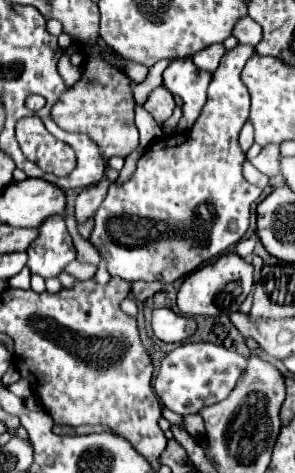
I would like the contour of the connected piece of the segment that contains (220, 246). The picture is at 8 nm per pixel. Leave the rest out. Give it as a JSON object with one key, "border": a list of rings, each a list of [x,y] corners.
{"border":[[[238,44],[224,54],[220,68],[214,72],[208,86],[208,102],[204,104],[198,120],[188,132],[176,136],[164,136],[150,144],[136,164],[136,172],[124,184],[112,184],[104,202],[94,216],[94,230],[90,244],[98,250],[106,262],[110,276],[118,276],[126,282],[162,282],[174,284],[188,276],[206,260],[224,254],[230,246],[240,242],[248,230],[250,204],[260,196],[260,188],[248,184],[240,172],[246,156],[238,148],[238,134],[248,120],[250,96],[240,74],[246,62],[256,54],[250,44]]]}

